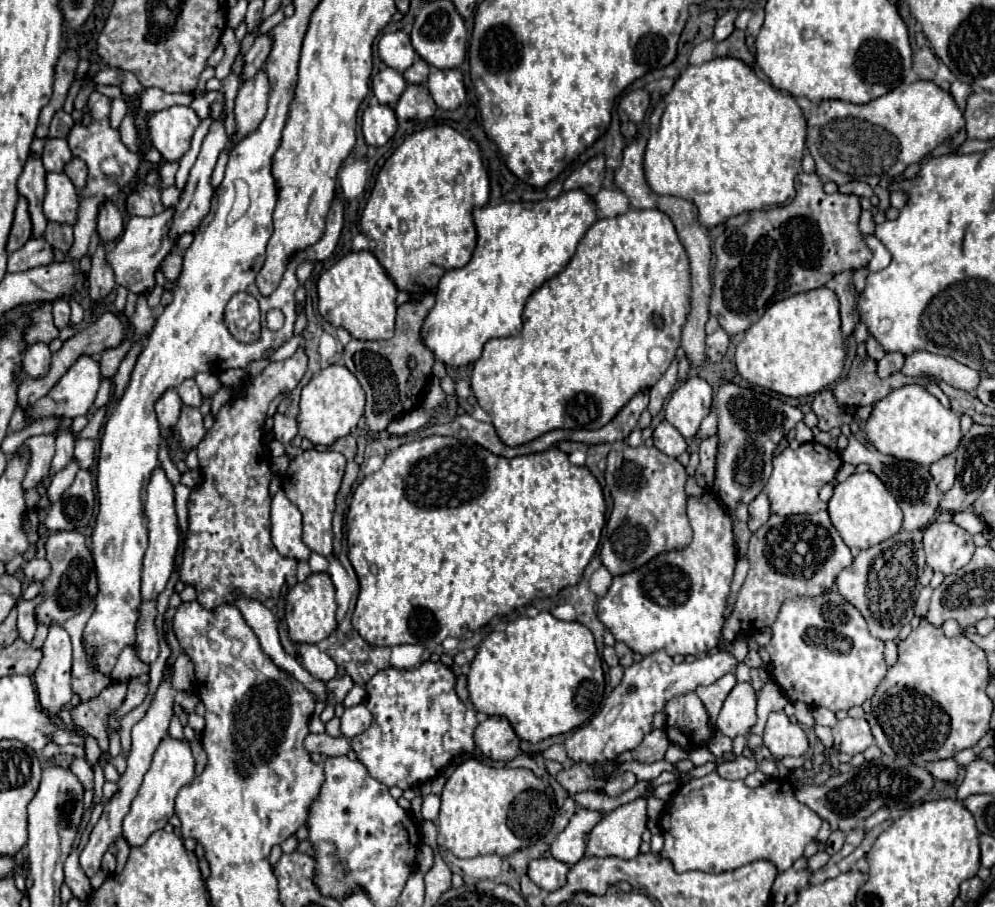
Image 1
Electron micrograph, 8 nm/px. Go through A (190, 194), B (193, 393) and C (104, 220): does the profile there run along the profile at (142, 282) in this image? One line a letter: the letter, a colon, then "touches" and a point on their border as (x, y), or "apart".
A: touches (170, 227)
B: apart
C: touches (118, 237)

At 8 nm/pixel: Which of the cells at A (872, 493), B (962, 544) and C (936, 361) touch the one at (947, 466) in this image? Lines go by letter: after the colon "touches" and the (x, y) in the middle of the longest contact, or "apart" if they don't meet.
A: apart
B: apart
C: apart

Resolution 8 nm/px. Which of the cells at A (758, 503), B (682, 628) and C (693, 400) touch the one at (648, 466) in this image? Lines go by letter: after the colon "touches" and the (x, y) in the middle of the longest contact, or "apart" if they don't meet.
A: apart
B: touches (666, 551)
C: apart

